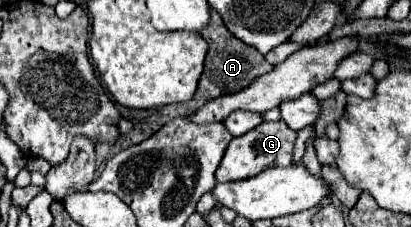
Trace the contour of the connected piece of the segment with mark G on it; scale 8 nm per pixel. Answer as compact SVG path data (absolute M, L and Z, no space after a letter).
M260 123L258 127L254 127L252 131L234 137L232 143L226 147L226 153L222 157L222 163L216 171L216 181L218 183L226 183L226 181L240 181L240 179L250 179L254 175L258 175L260 171L280 165L286 167L292 163L292 149L294 149L294 139L296 139L296 131L288 129L286 123Z

